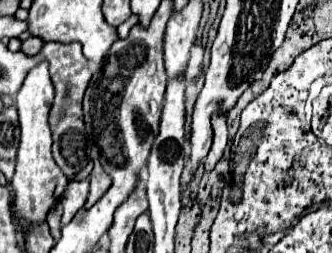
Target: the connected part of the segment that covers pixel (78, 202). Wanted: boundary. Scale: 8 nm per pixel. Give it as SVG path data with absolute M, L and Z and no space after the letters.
M88 178L84 180L74 180L68 184L68 188L64 190L64 196L62 196L62 208L64 208L64 214L62 214L62 224L68 224L74 214L86 204L86 198L88 198Z

